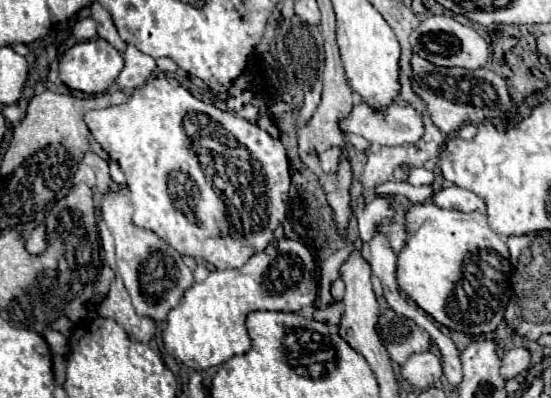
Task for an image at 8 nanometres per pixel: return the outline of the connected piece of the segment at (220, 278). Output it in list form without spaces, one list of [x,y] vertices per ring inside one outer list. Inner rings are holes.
[[[280,239],[278,243],[270,243],[262,253],[252,255],[250,261],[246,265],[242,265],[240,269],[212,271],[206,281],[194,283],[186,291],[182,303],[168,313],[166,329],[162,331],[166,351],[190,369],[218,367],[224,361],[228,361],[232,355],[242,355],[250,349],[252,343],[250,343],[250,337],[246,331],[246,315],[248,313],[252,313],[252,311],[298,313],[304,305],[310,303],[308,299],[304,303],[304,297],[310,297],[310,289],[312,289],[312,297],[314,297],[318,291],[318,283],[316,283],[316,263],[314,263],[310,249],[292,239]]]

